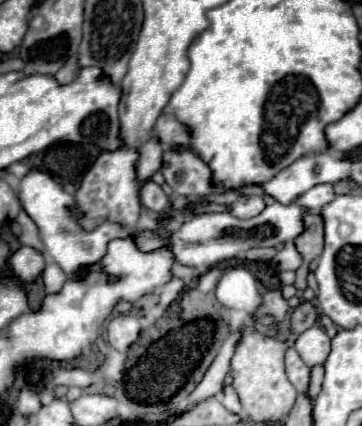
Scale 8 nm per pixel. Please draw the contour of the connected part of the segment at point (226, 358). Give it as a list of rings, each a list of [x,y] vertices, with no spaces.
[[[235,328],[229,338],[223,342],[219,354],[215,356],[213,364],[205,372],[203,380],[197,384],[197,388],[189,394],[189,406],[197,406],[199,402],[209,400],[211,396],[219,394],[225,382],[225,376],[231,368],[231,356],[235,354],[235,344],[239,344],[239,328]]]

